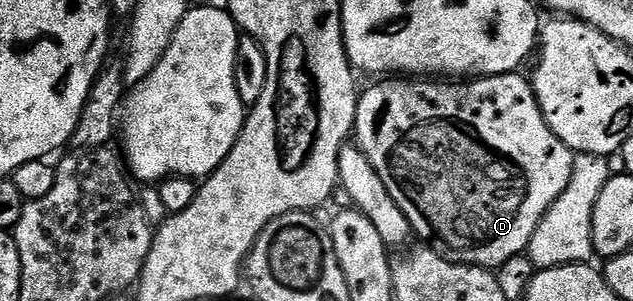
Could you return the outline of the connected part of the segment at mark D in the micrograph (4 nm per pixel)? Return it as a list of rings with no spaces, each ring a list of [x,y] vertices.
[[[522,73],[497,74],[490,78],[476,77],[474,80],[455,80],[450,86],[447,80],[379,80],[376,86],[365,89],[359,95],[357,116],[353,131],[354,141],[360,150],[365,152],[369,164],[385,180],[385,188],[389,188],[389,196],[397,200],[397,208],[405,212],[412,231],[420,238],[420,243],[436,250],[451,262],[464,262],[467,266],[498,268],[505,260],[524,253],[531,242],[533,232],[539,221],[545,216],[547,209],[554,204],[557,196],[565,192],[569,180],[573,176],[575,151],[558,138],[549,128],[545,116],[539,107],[534,85],[522,78]]]

